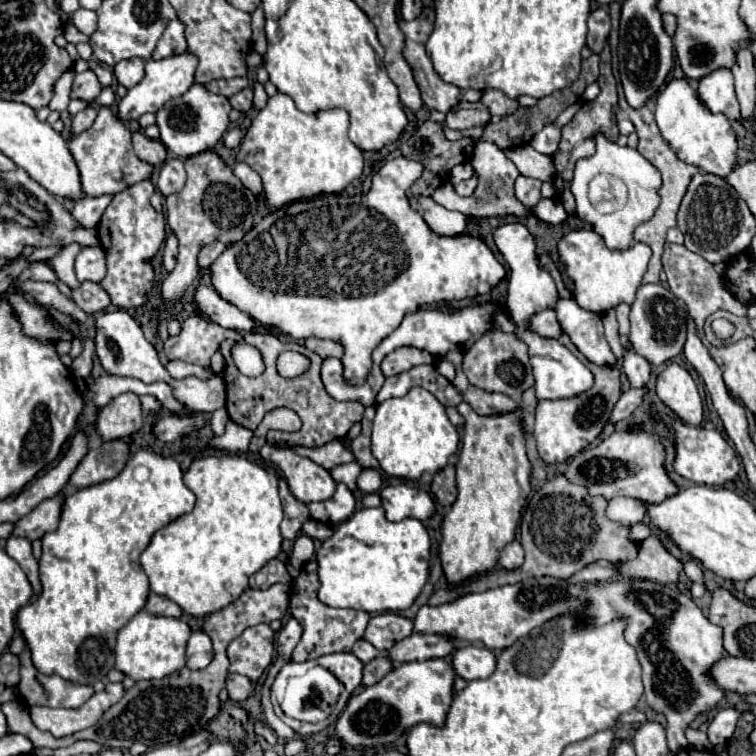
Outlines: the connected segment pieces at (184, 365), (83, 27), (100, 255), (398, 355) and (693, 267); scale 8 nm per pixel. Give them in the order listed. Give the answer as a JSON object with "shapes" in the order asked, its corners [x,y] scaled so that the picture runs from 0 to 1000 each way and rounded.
{"shapes":[[[[233,476],[233,479],[222,479],[220,489],[225,492],[228,500],[233,503],[241,503],[241,500],[249,500],[249,497],[259,497],[265,503],[275,503],[280,497],[280,487],[270,487],[270,484],[262,484],[262,481],[249,481],[249,479],[241,479],[241,476]]],[[[106,11],[106,13],[101,13],[101,16],[93,21],[93,26],[95,32],[103,37],[106,42],[111,42],[111,45],[127,42],[127,16],[122,16],[122,13]]],[[[132,325],[108,328],[101,339],[101,368],[106,373],[132,373],[140,365],[140,333]]],[[[524,460],[505,476],[503,487],[505,487],[505,495],[516,500],[534,489],[542,489],[545,484],[556,484],[556,481],[574,481],[574,471],[553,460]]],[[[881,323],[878,328],[878,339],[876,339],[876,349],[878,349],[878,360],[884,368],[884,378],[889,384],[889,389],[899,397],[905,397],[910,415],[915,418],[921,437],[923,440],[931,440],[930,430],[934,418],[939,418],[942,413],[958,407],[963,413],[976,413],[974,407],[984,407],[984,402],[979,402],[960,381],[958,381],[958,370],[947,362],[947,357],[942,354],[942,349],[937,344],[931,344],[929,339],[907,331],[899,323]]]]}

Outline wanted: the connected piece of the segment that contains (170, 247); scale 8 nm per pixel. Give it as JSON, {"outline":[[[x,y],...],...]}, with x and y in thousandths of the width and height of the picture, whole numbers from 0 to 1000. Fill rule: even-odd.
{"outline":[[[228,307],[217,320],[217,352],[220,352],[220,357],[230,354],[233,336],[235,336],[235,317],[233,317],[233,310]]]}

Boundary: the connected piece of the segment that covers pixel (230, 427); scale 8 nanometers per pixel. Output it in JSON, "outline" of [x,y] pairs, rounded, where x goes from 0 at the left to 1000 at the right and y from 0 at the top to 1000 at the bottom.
{"outline":[[[302,558],[299,561],[299,571],[294,577],[283,577],[275,582],[275,590],[278,593],[288,593],[288,595],[299,595],[299,598],[307,598],[307,601],[325,601],[331,593],[328,593],[328,585],[333,579],[333,571],[312,558]]]}

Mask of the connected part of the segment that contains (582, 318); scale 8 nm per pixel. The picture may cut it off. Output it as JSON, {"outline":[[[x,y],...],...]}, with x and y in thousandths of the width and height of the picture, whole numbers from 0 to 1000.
{"outline":[[[757,394],[738,397],[735,415],[743,437],[754,444],[757,455],[786,481],[812,484],[815,474],[799,447],[799,431],[791,415],[767,407]]]}

